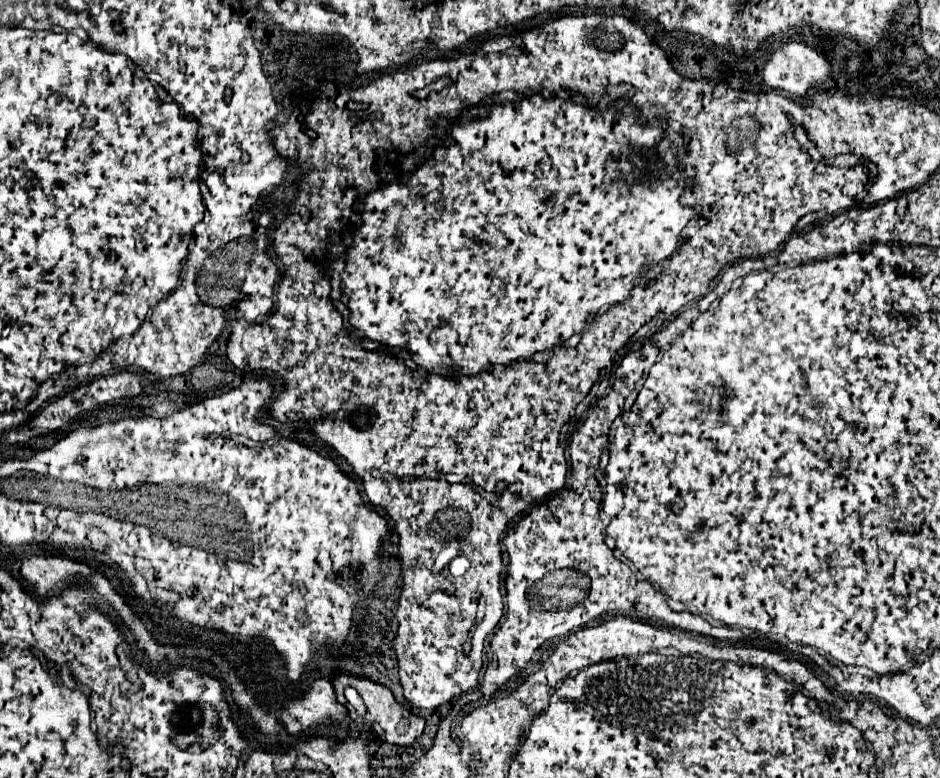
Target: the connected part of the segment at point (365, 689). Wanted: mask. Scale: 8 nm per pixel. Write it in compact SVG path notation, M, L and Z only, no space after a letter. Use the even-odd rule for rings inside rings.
M335 675L333 687L335 693L337 693L337 700L339 703L343 703L345 707L349 705L344 695L344 689L347 686L357 689L357 693L361 695L361 699L363 699L363 703L367 707L367 715L365 717L360 717L354 711L349 711L348 715L352 720L357 721L357 725L361 725L363 729L373 731L381 741L385 741L389 745L397 745L397 747L411 747L423 735L423 731L425 731L425 719L417 717L415 713L411 713L409 709L405 709L403 705L399 705L387 687L377 685L377 683L369 681L369 679L353 677L353 675Z

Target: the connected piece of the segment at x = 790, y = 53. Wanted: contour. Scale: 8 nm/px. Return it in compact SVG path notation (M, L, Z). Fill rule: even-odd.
M787 43L777 49L763 69L769 87L793 97L807 97L811 87L831 79L831 65L803 43Z

